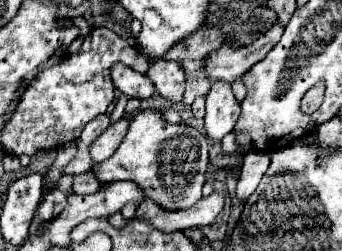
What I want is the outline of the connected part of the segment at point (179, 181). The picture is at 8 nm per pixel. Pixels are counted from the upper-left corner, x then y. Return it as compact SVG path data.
M141 111L139 115L135 115L131 119L129 131L127 131L123 143L119 145L119 149L115 151L115 155L103 163L97 163L93 167L93 173L103 183L133 181L145 193L145 197L155 201L159 207L163 207L167 211L179 211L179 209L187 209L187 207L195 205L201 199L201 187L207 181L207 177L205 177L207 159L209 159L209 143L207 143L207 137L201 135L197 129L193 129L189 125L171 125L171 123L163 121L159 111Z

